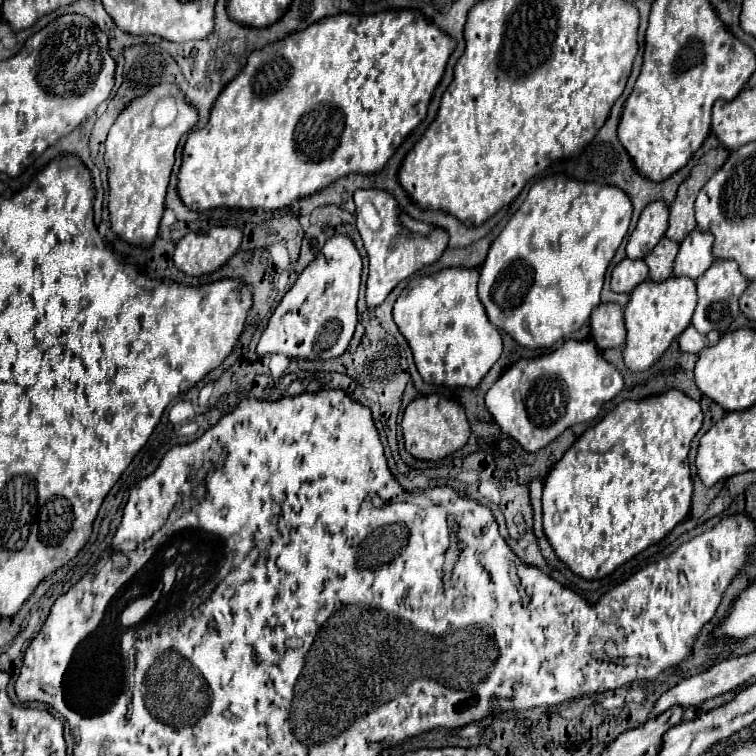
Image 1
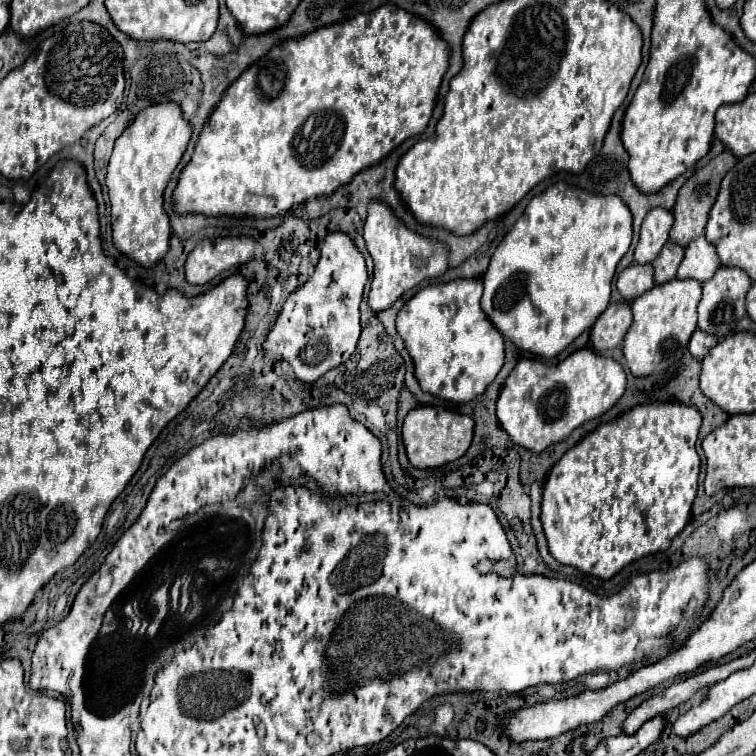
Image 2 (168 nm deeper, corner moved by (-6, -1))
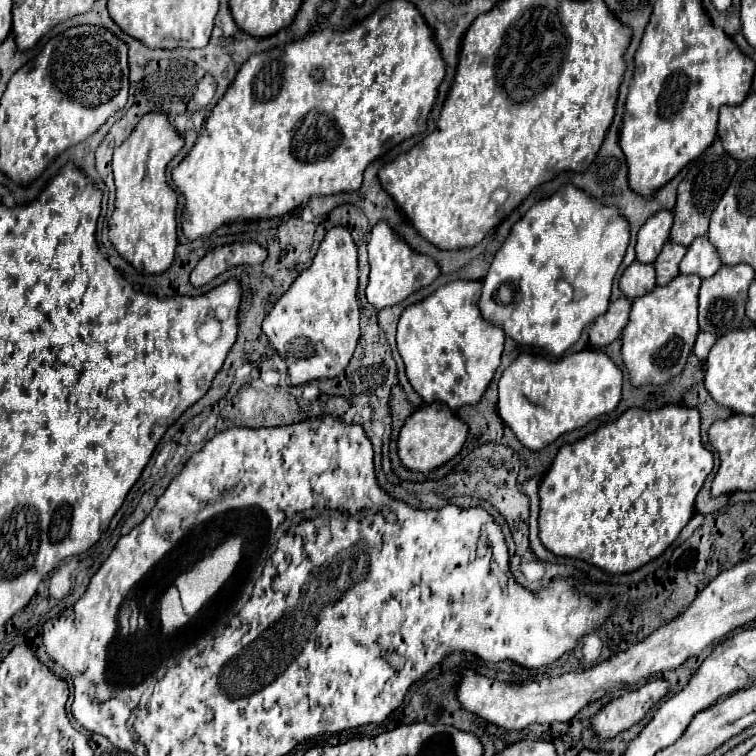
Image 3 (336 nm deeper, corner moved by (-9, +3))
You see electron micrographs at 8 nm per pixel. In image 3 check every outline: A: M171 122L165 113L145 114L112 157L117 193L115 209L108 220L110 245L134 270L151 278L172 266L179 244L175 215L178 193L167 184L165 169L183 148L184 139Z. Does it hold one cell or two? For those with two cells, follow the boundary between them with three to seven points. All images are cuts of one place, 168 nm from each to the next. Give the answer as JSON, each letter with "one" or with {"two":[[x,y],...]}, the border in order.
{"A":"one"}

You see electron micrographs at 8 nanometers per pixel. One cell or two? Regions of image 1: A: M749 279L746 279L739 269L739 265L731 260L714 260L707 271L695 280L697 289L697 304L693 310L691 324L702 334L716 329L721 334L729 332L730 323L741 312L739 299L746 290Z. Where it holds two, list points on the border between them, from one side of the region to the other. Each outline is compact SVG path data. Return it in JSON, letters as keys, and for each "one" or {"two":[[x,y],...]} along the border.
{"A":"one"}

